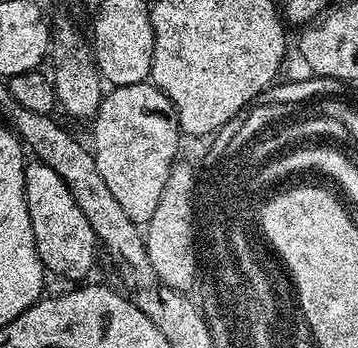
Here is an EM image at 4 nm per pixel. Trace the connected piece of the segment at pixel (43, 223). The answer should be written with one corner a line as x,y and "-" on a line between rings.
27,162
24,169
24,197
28,201
32,237
36,237
36,249
42,258
42,266
51,276
63,275
66,279
78,279
74,281
85,280
85,275
94,267
94,258
98,253
100,255
100,242
63,177
42,162

